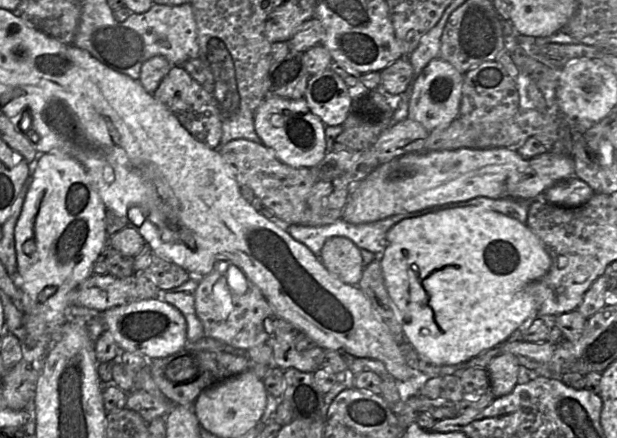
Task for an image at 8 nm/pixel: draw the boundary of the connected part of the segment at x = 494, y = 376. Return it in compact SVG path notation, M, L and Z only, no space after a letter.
M498 354L488 364L490 391L495 398L510 393L517 384L520 364L512 354Z

